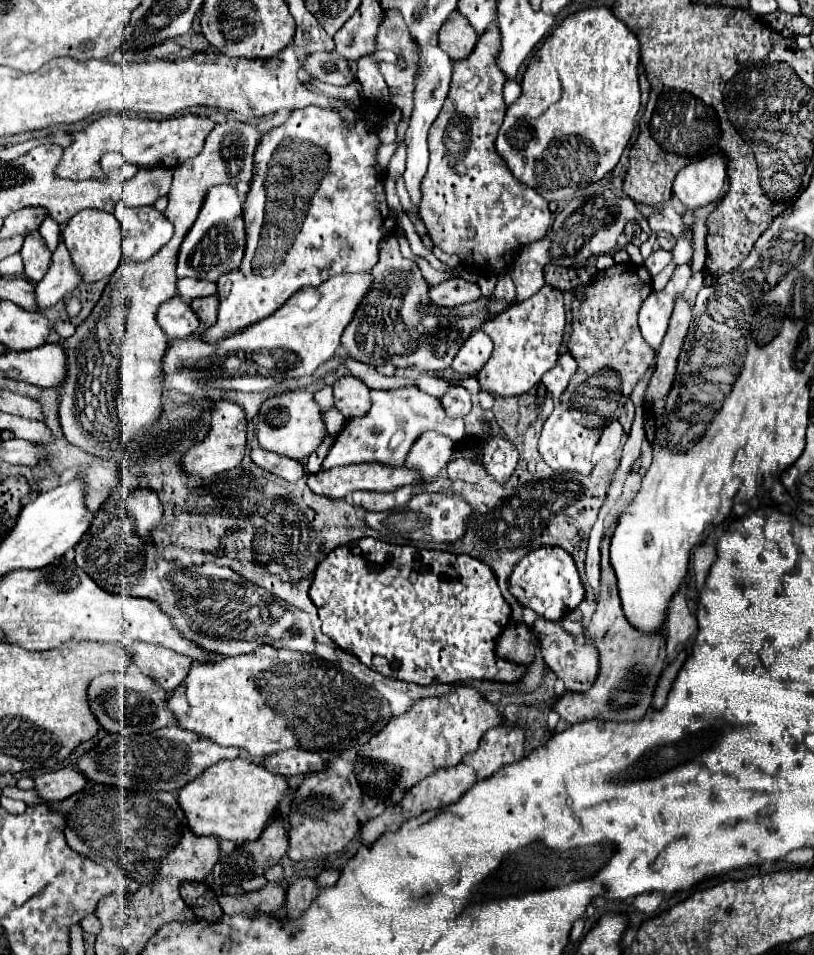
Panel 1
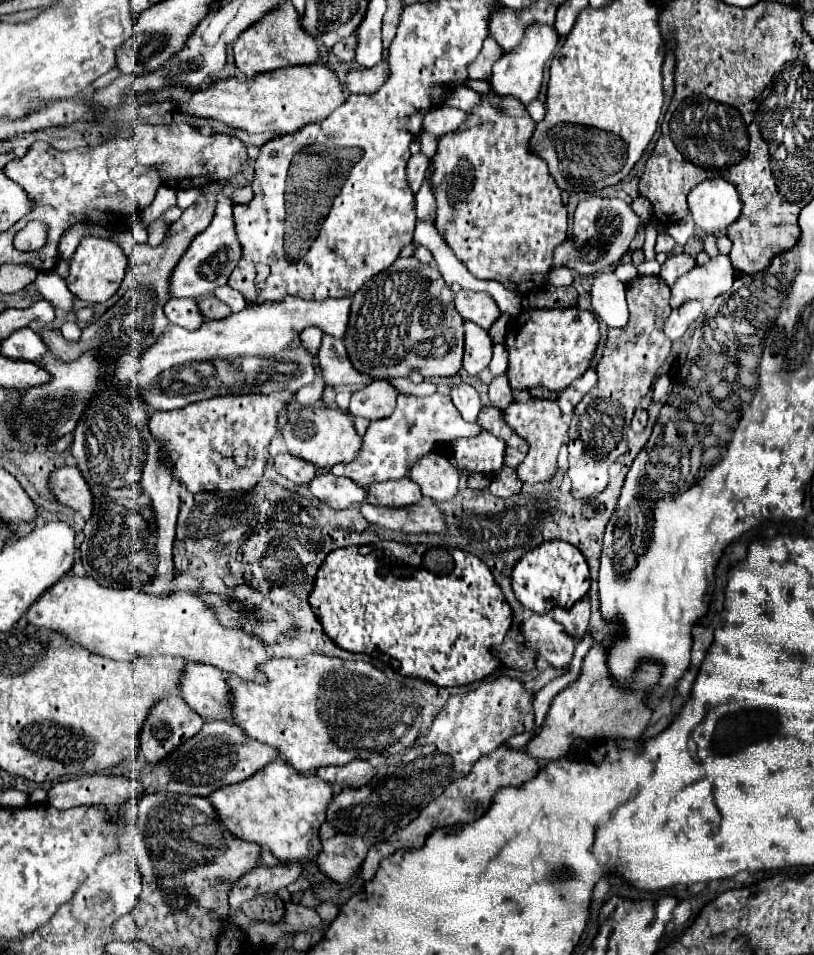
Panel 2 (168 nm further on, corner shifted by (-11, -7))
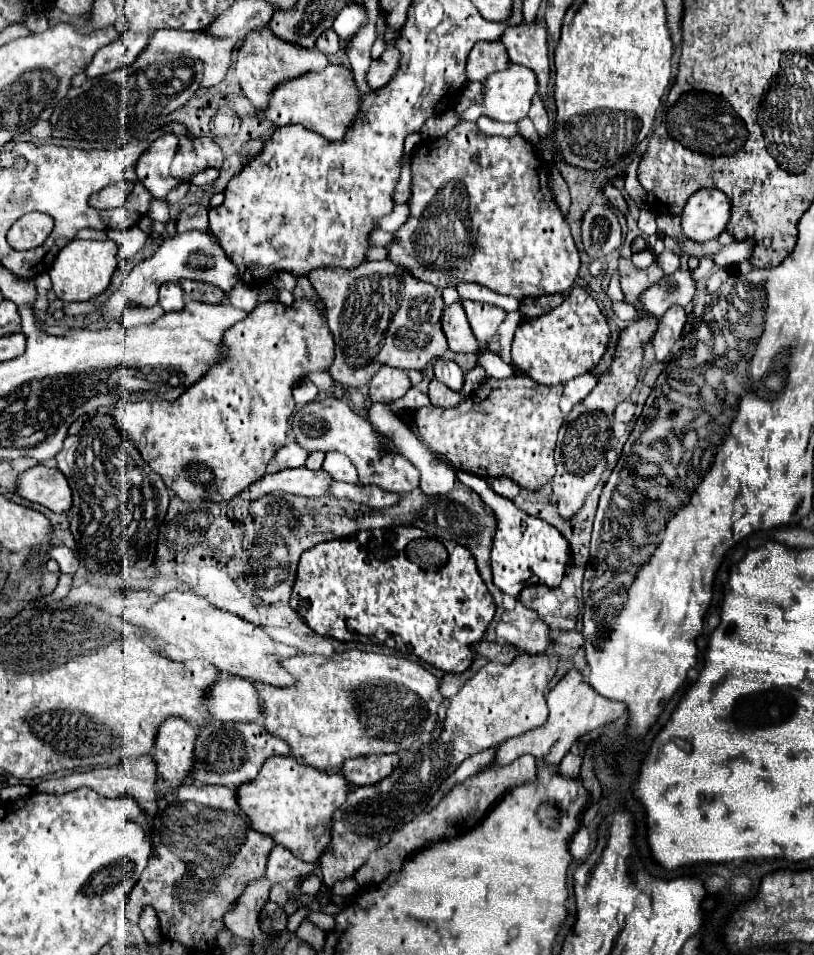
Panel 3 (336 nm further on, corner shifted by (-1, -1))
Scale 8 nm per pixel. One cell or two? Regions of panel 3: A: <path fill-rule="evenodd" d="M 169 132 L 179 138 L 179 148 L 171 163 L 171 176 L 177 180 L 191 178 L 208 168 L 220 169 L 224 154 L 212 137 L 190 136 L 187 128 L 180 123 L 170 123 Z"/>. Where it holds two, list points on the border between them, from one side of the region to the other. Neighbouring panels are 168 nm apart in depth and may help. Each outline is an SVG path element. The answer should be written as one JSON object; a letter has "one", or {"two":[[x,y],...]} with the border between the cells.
{"A":"one"}

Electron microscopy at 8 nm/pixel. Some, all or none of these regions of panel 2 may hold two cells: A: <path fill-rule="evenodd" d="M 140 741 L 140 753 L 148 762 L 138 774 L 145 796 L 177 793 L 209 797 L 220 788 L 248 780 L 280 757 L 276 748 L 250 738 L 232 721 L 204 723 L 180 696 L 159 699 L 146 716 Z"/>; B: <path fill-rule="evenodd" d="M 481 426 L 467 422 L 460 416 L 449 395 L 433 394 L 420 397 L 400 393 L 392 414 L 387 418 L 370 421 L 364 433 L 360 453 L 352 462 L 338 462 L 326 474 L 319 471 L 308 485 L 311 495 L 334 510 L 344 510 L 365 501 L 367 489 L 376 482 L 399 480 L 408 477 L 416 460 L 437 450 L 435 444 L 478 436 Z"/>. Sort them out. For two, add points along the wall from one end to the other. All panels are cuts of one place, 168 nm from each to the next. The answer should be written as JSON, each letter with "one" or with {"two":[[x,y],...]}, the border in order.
{"A":{"two":[[204,723],[194,735],[180,744],[164,759],[158,763],[148,765]]},"B":{"two":[[329,472],[352,479],[366,490]]}}

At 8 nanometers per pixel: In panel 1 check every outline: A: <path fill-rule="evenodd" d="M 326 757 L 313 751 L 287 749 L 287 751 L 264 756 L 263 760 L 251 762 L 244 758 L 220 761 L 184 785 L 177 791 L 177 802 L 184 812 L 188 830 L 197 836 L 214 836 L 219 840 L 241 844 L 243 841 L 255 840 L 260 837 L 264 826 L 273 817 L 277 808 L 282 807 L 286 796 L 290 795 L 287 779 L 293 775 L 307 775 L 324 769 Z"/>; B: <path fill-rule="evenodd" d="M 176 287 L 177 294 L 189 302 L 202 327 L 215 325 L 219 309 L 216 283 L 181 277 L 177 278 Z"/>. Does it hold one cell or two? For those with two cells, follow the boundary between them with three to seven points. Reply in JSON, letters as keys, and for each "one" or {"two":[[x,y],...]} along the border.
{"A":{"two":[[258,763],[267,770],[279,773],[287,778]]},"B":{"two":[[216,294],[207,294],[194,298],[189,302]]}}

